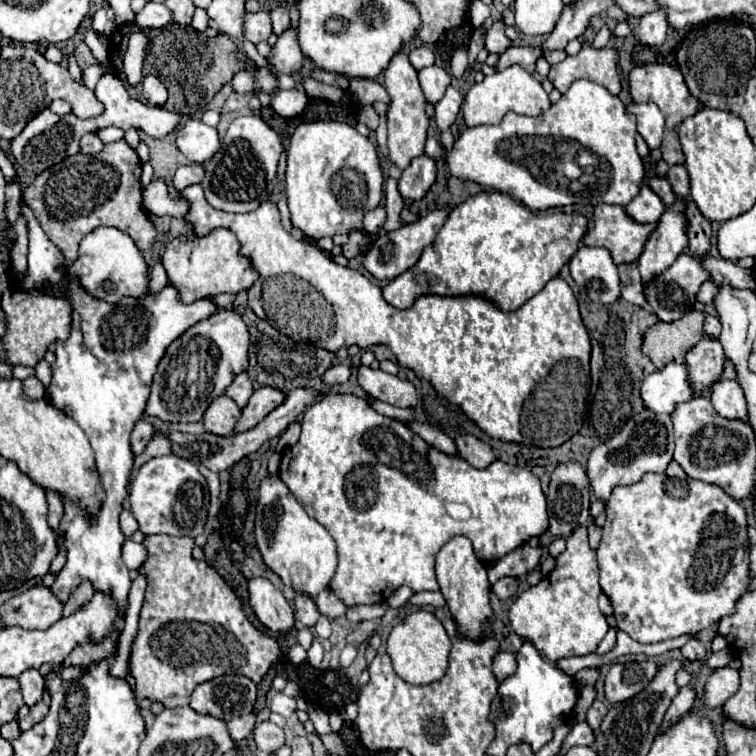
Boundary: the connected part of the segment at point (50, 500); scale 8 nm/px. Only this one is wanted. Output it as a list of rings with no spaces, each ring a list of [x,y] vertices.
[[[47,489],[47,505],[49,505],[49,523],[57,531],[63,517],[63,503],[61,503],[61,497],[51,489]]]

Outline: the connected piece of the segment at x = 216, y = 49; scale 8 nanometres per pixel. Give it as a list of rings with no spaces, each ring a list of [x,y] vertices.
[[[133,23],[121,27],[125,27],[121,31],[121,39],[127,39],[131,31],[143,31],[147,35],[149,47],[145,63],[169,91],[169,99],[163,105],[167,111],[183,115],[183,111],[193,113],[205,109],[205,105],[215,97],[215,93],[225,83],[229,83],[235,73],[245,69],[245,55],[223,33],[219,33],[217,37],[207,37],[205,33],[199,33],[189,25],[183,27],[177,23],[169,23],[161,29],[139,29],[133,27]]]

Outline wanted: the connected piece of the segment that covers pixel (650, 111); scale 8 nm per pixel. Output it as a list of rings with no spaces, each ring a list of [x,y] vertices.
[[[631,103],[627,107],[627,113],[633,113],[637,117],[637,131],[645,139],[647,147],[651,151],[657,149],[661,145],[661,135],[665,129],[665,121],[659,107],[655,107],[655,103]]]

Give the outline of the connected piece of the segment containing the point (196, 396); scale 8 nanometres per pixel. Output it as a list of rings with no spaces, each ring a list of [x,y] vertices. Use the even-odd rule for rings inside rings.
[[[219,308],[209,318],[191,328],[191,337],[179,337],[171,343],[171,347],[167,349],[167,353],[159,361],[157,373],[153,377],[151,397],[147,399],[145,413],[161,419],[165,423],[179,423],[179,421],[195,423],[195,421],[201,421],[207,407],[227,391],[227,387],[231,385],[235,375],[239,375],[247,369],[247,363],[249,363],[247,349],[249,349],[249,333],[247,333],[247,325],[243,323],[241,315],[233,310]]]

